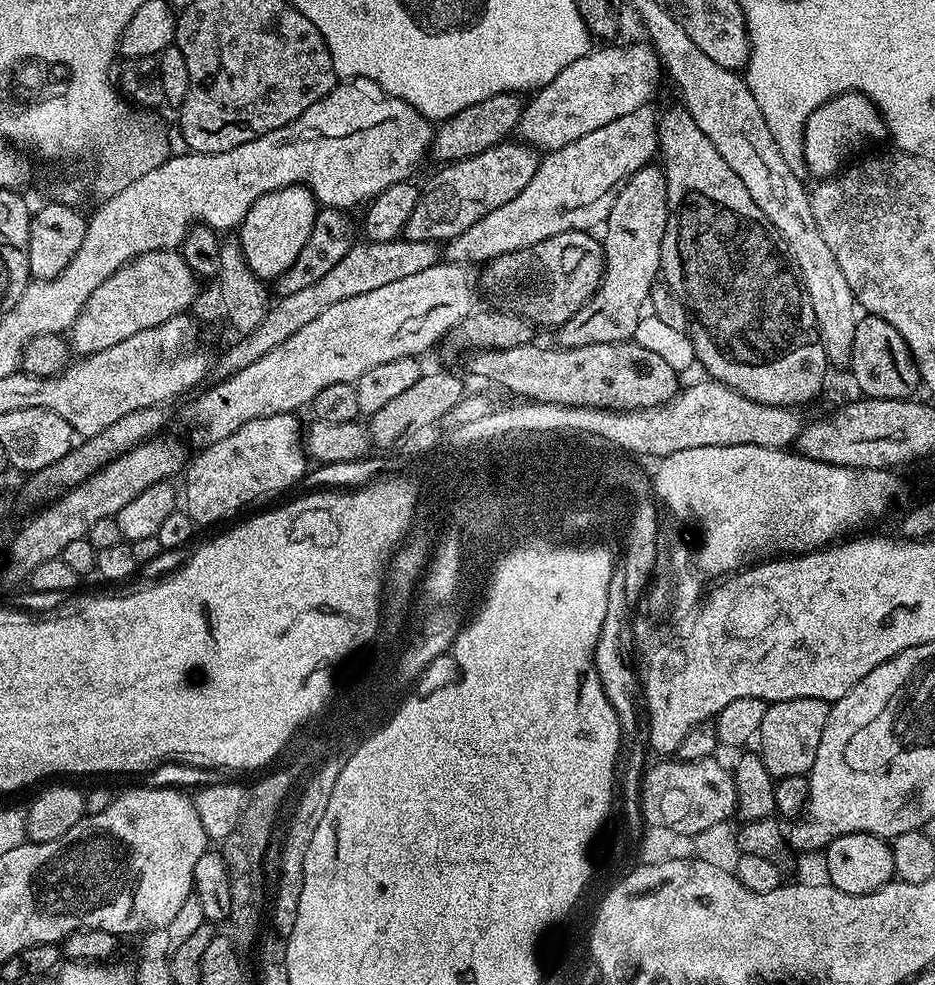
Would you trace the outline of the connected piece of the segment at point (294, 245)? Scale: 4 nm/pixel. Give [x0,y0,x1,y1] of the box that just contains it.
[238,184,317,282]

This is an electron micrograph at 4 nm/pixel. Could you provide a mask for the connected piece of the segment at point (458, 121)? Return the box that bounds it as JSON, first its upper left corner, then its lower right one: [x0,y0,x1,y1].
[431,92,525,164]

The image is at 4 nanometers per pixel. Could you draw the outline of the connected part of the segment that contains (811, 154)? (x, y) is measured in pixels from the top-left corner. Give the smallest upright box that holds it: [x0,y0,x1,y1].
[803,90,885,180]

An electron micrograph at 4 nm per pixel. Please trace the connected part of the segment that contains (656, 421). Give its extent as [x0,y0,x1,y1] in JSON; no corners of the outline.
[525,378,802,458]

